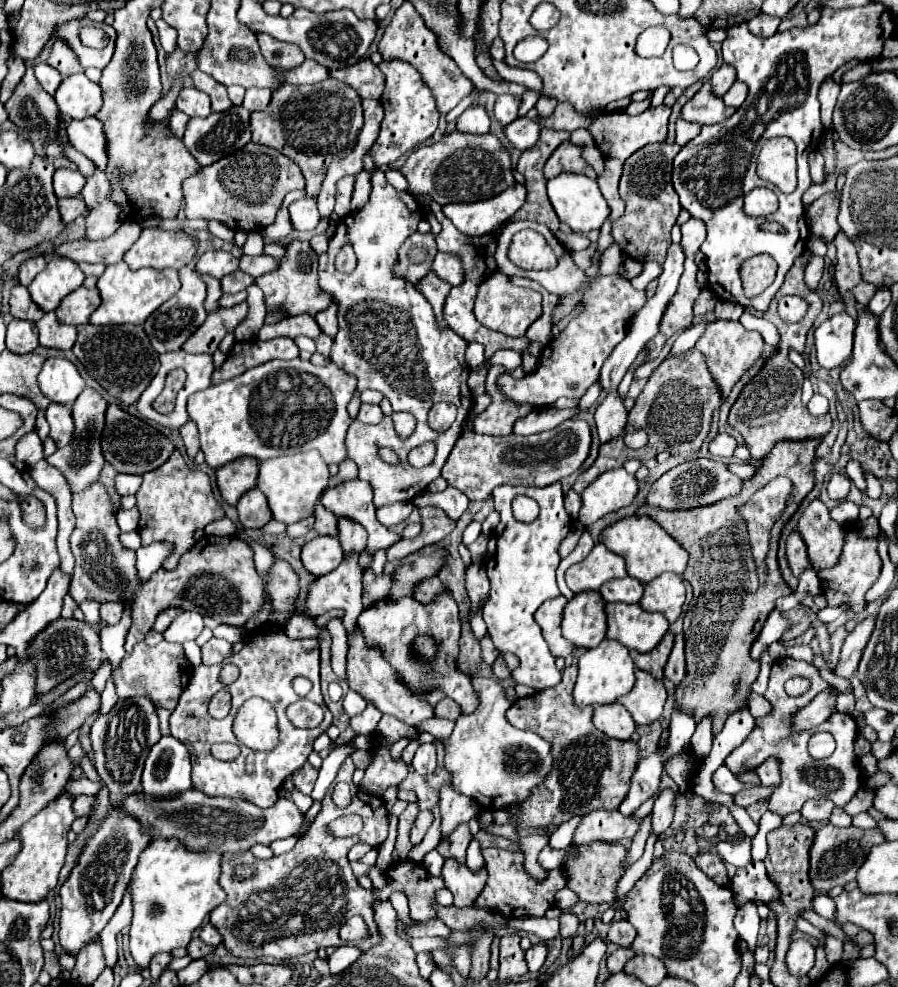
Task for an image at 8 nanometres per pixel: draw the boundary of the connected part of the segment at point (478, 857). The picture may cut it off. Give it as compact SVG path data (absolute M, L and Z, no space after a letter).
M472 840L470 842L470 846L468 846L468 860L466 860L466 864L470 866L470 870L480 870L480 868L484 868L486 866L486 862L484 862L484 858L482 858L482 854L480 854L480 844L476 842L476 840Z

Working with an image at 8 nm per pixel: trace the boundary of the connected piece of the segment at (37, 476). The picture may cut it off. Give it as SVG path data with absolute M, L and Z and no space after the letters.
M44 458L40 462L36 462L34 466L30 466L30 476L42 490L52 494L54 500L56 500L58 522L60 522L58 538L56 538L58 554L60 554L60 560L62 560L62 570L72 574L74 556L72 556L68 538L74 530L74 514L72 514L72 494L68 490L66 478L56 468L52 468Z

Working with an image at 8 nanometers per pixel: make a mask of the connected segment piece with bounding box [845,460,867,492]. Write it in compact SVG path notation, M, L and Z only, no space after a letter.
M857 460L856 463L847 463L845 473L861 492L866 492L867 484L864 472Z

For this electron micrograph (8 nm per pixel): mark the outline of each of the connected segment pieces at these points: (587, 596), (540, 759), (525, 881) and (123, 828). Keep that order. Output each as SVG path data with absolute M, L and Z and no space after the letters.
M600 592L574 594L562 612L562 636L580 648L594 648L606 634L606 602Z
M470 678L470 682L478 696L478 710L474 710L474 714L460 714L448 738L418 732L413 738L404 736L388 744L388 752L392 760L398 762L408 744L436 742L444 748L444 768L450 772L450 782L458 794L466 794L486 810L506 810L508 806L518 806L532 788L542 782L552 764L550 744L534 732L514 728L506 720L506 711L511 703L506 700L504 688L496 680Z
M486 848L484 854L488 854L488 882L482 890L482 894L476 900L478 908L492 908L508 916L508 912L522 908L528 916L544 916L544 912L554 904L554 894L566 886L566 874L562 870L552 870L544 880L534 880L524 870L524 854L522 852L510 852L502 848Z
M108 810L98 832L88 840L78 866L60 888L62 910L58 936L64 952L76 956L86 942L100 938L100 932L120 906L124 888L130 882L134 866L138 864L138 858L148 842L150 838L140 832L140 822L134 820L126 810Z

